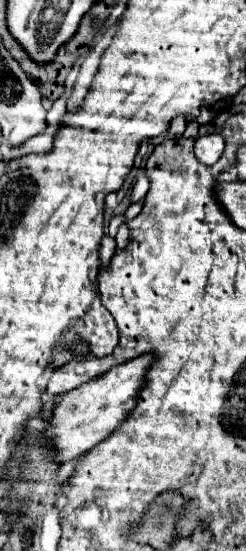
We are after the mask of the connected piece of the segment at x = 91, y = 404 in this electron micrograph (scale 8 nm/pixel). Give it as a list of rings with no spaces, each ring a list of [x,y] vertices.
[[[153,354],[137,356],[81,384],[77,390],[71,390],[61,396],[47,428],[47,440],[51,440],[57,450],[57,462],[69,462],[77,458],[81,452],[91,450],[93,446],[103,442],[129,416],[129,412],[137,404],[139,392],[147,382],[147,372],[153,366],[153,362]]]

